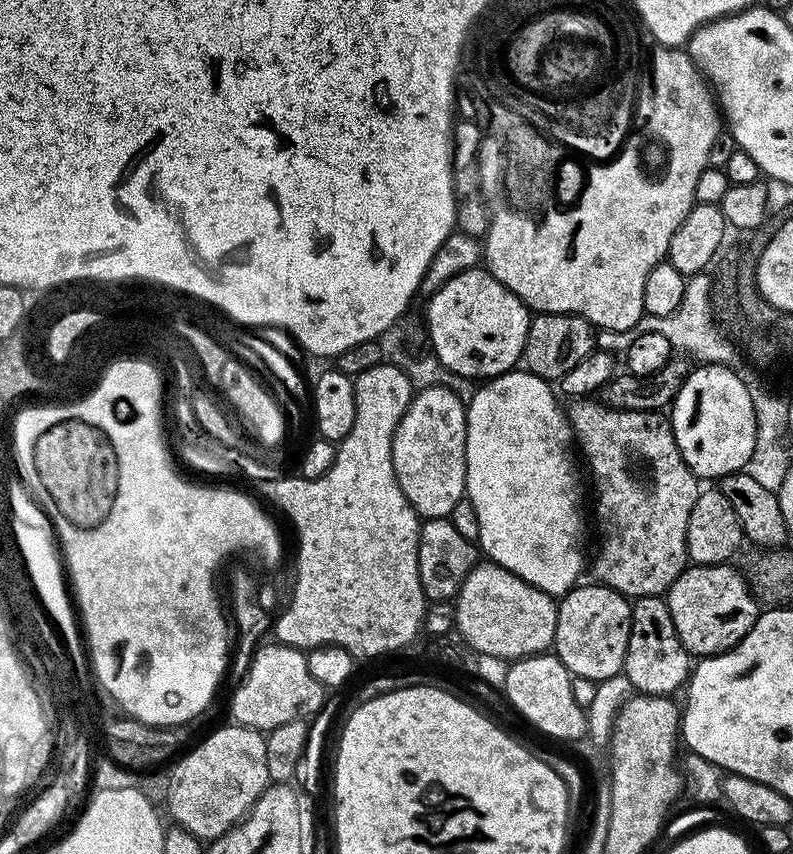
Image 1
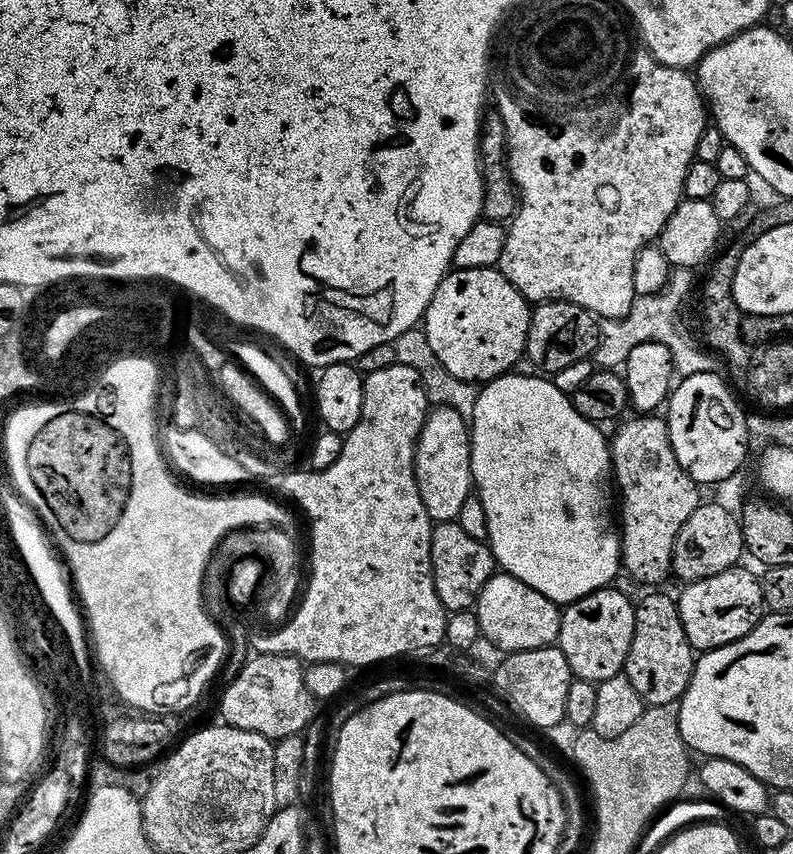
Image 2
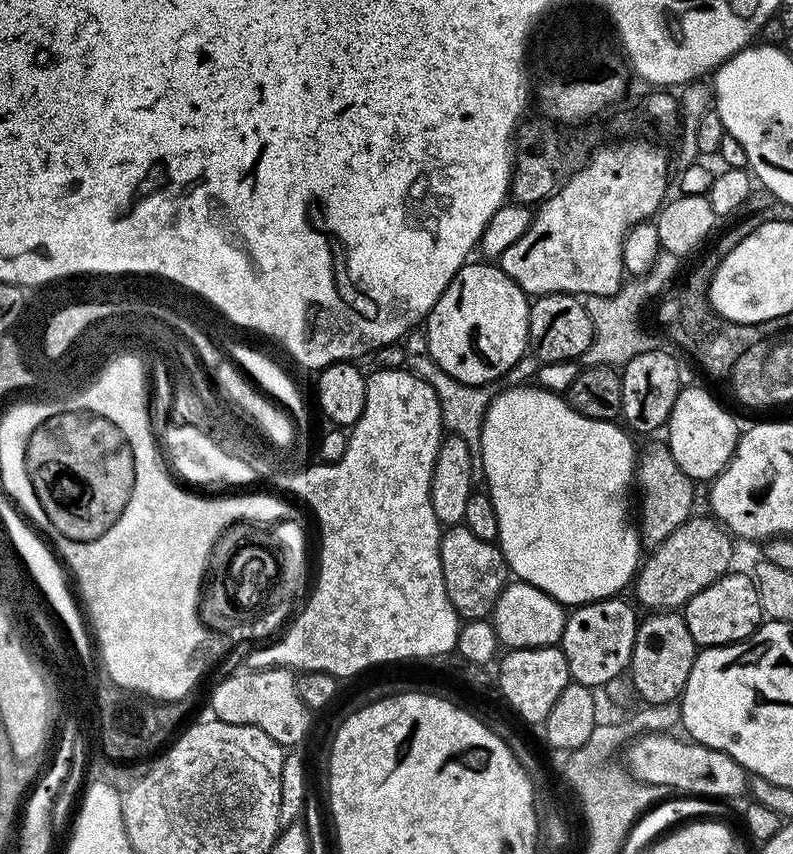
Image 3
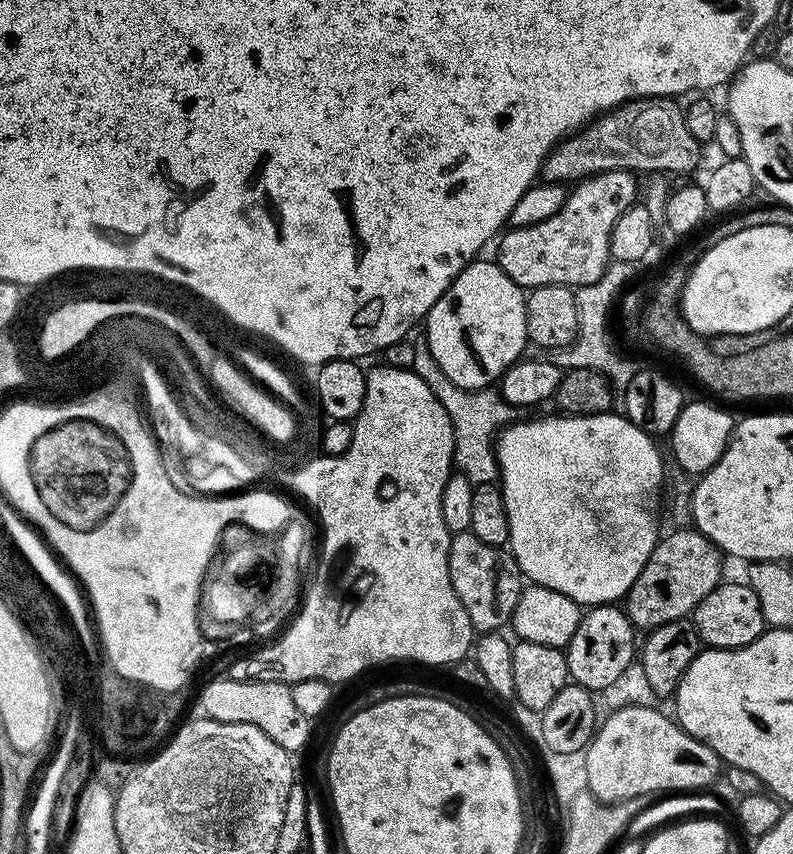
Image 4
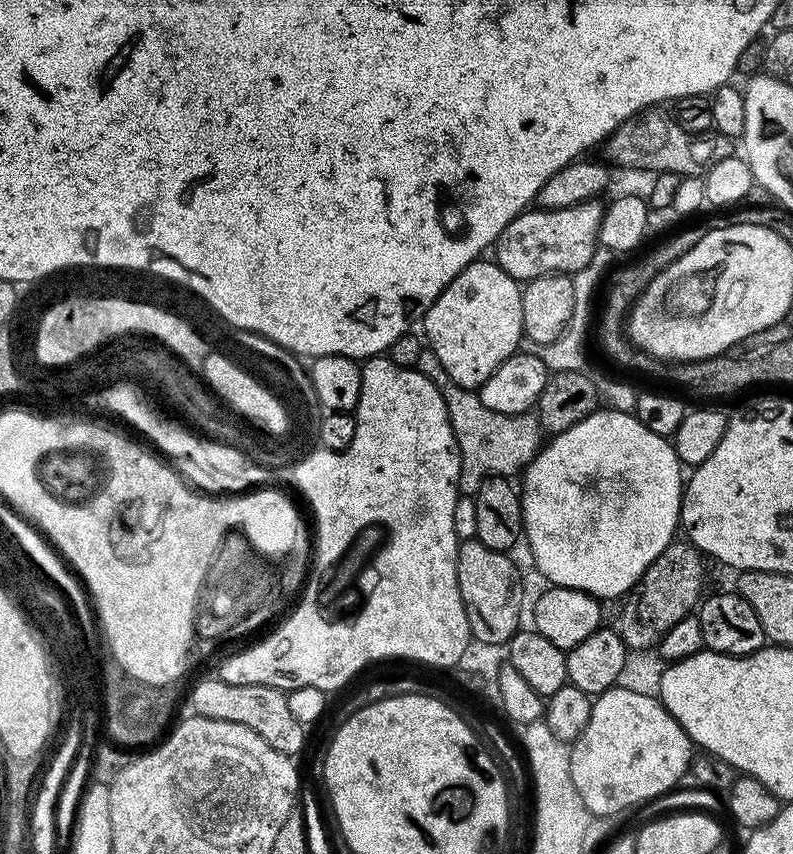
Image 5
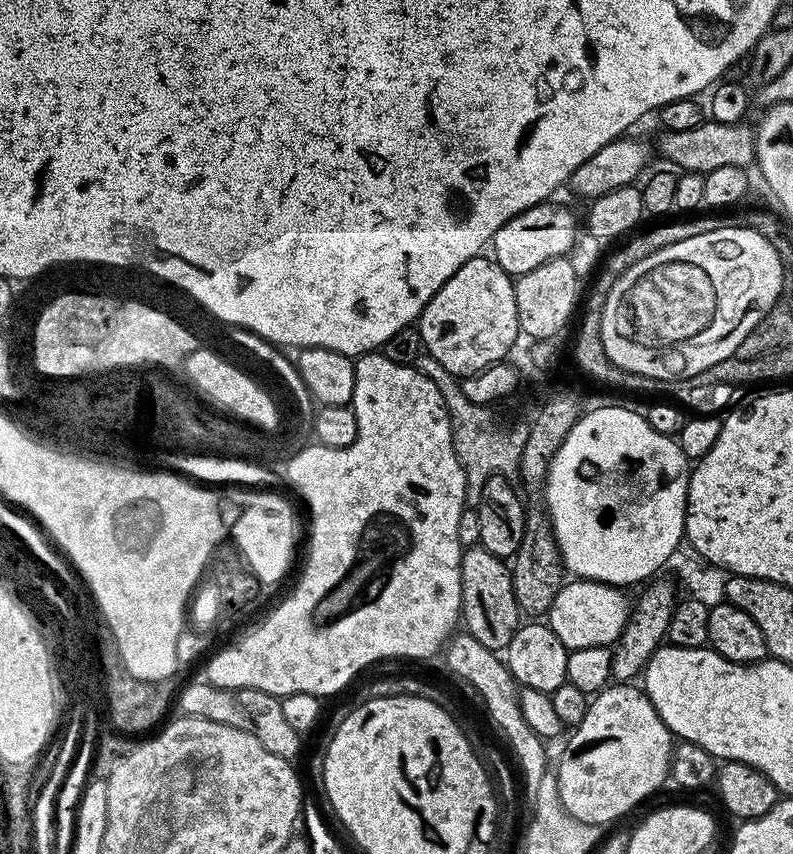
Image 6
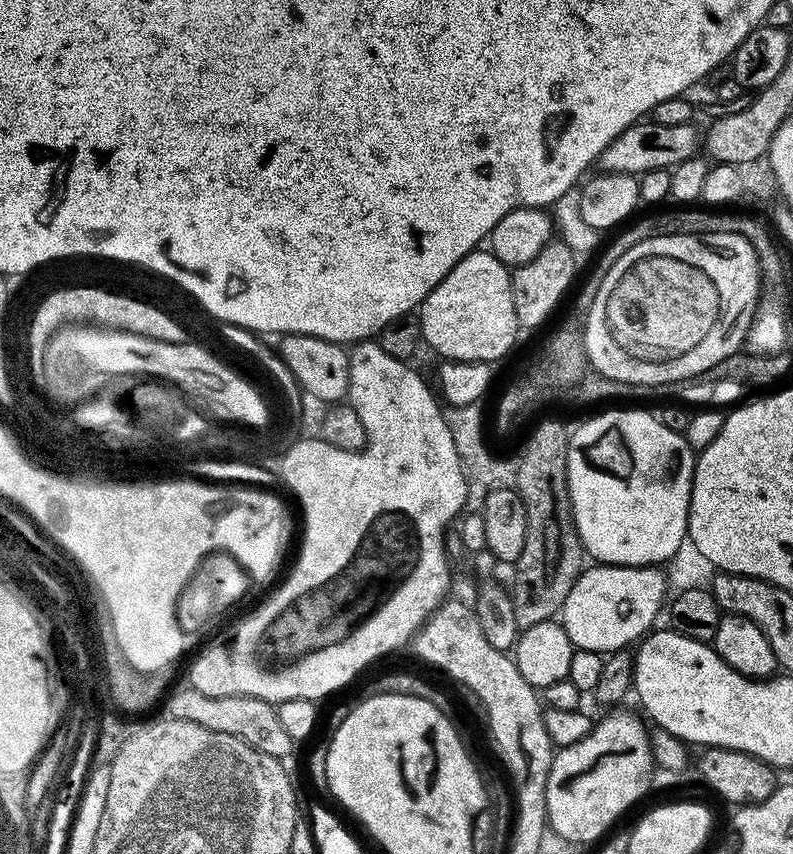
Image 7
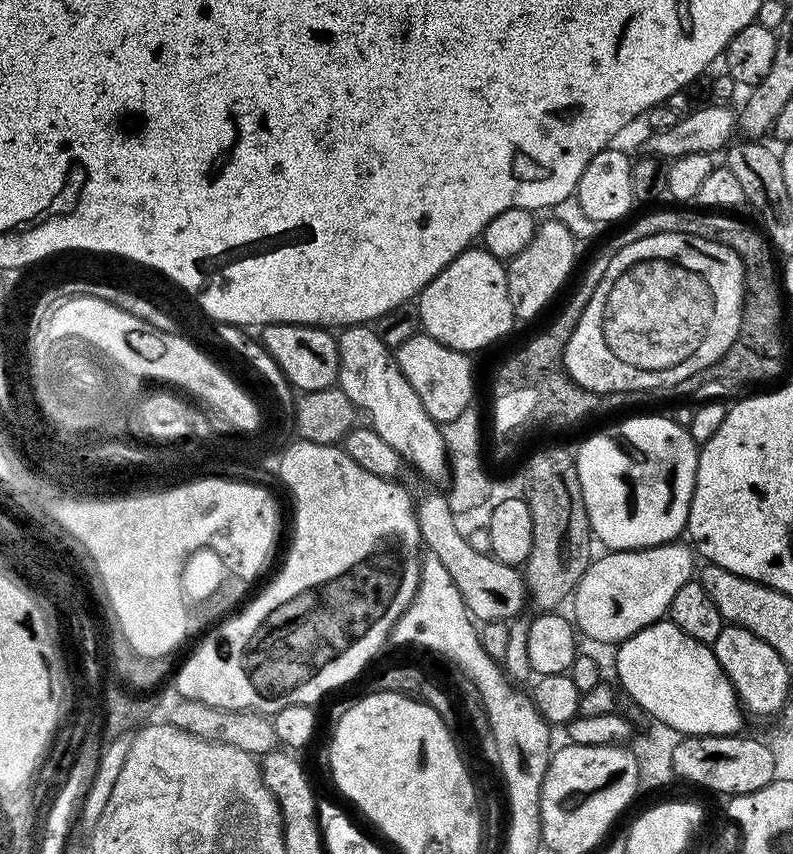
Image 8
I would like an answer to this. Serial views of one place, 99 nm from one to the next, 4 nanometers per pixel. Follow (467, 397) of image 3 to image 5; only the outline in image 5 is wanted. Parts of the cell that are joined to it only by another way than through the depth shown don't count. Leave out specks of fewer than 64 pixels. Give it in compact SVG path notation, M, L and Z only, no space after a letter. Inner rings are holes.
M425 350L420 355L415 369L426 378L430 378L434 386L438 386L446 402L450 426L454 430L454 438L460 451L461 493L468 498L475 497L478 486L482 486L487 476L519 477L542 447L539 416L532 412L502 414L490 410L482 404L473 389L458 386L458 382L454 382L454 378L446 374L442 362L438 362L431 350Z

